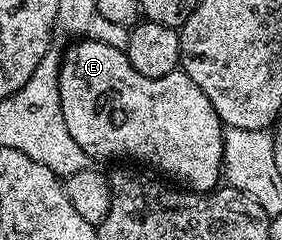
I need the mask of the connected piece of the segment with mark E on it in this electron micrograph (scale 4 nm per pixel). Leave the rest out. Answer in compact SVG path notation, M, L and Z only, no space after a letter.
M79 39L71 42L71 44L71 47L66 51L66 56L62 59L62 63L60 59L60 66L57 68L58 80L60 81L60 109L64 113L64 125L68 125L68 133L72 133L72 141L76 141L76 145L80 145L80 149L84 149L84 153L91 161L98 161L98 159L122 159L118 161L130 161L126 159L135 159L138 163L147 163L148 166L155 167L158 171L163 171L163 173L158 172L163 176L175 175L176 178L183 179L186 182L183 184L195 193L209 193L219 186L220 180L224 175L224 124L218 120L216 109L212 109L212 101L208 101L208 97L204 97L204 93L200 93L200 89L196 85L196 81L192 81L192 77L188 77L185 71L181 69L168 73L159 79L144 77L144 73L136 73L136 69L132 69L132 65L128 61L123 48L104 45L95 39Z

